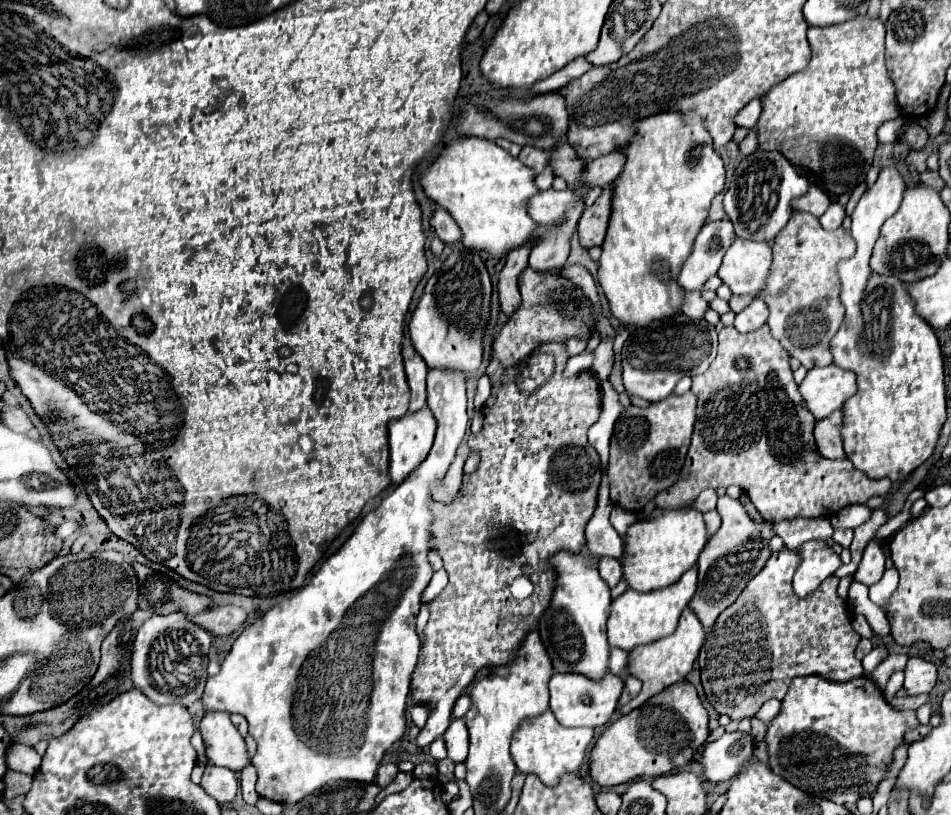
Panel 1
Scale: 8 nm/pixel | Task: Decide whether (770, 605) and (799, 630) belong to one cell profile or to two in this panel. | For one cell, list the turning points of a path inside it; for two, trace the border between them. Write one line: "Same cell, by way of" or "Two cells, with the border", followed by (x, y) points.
Same cell, by way of (777, 641), (790, 636), (798, 630)

